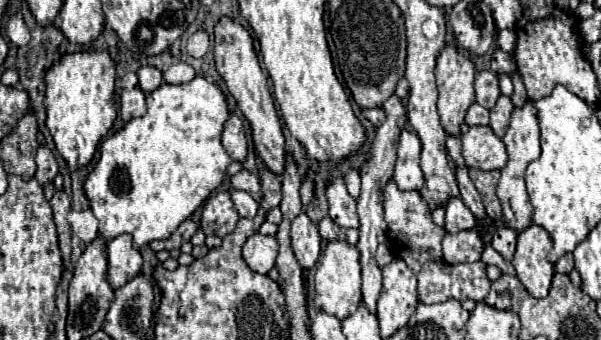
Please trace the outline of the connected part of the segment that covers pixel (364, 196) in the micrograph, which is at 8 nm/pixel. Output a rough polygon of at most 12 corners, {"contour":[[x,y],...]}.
{"contour":[[402,99],[384,103],[358,197],[362,301],[376,313],[382,271],[374,253],[386,241],[382,187],[392,179]]}

